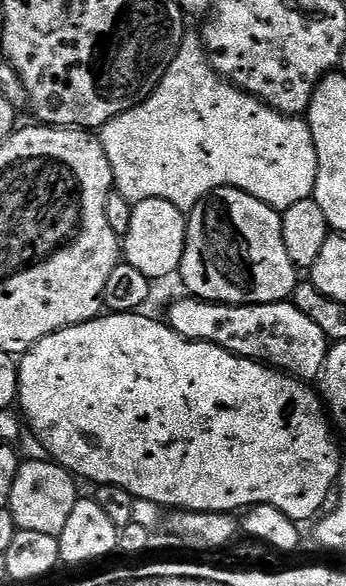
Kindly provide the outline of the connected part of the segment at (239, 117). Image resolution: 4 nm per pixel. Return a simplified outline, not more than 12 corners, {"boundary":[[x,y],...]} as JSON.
{"boundary":[[186,35],[99,130],[131,203],[241,189],[312,198],[308,120],[213,70]]}

